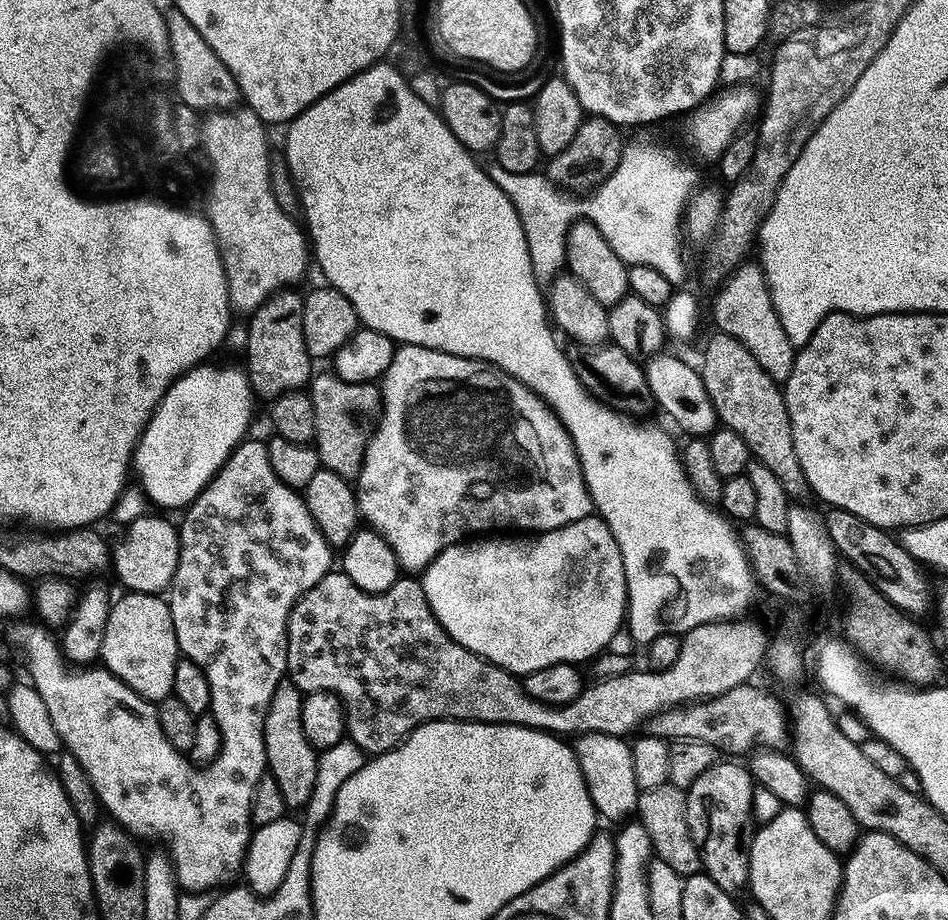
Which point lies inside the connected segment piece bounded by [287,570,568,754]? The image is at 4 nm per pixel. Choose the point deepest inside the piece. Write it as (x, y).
(385, 654)

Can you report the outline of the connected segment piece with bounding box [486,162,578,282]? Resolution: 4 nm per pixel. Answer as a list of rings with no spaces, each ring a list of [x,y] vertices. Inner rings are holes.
[[[495,162],[489,163],[486,171],[488,177],[497,184],[506,198],[514,206],[518,218],[522,222],[522,230],[526,238],[526,246],[530,250],[532,269],[537,281],[551,282],[561,275],[565,267],[564,243],[568,237],[568,227],[577,219],[576,200],[573,193],[556,187],[547,175],[539,171],[526,174],[510,174],[510,170],[502,170],[502,166]]]

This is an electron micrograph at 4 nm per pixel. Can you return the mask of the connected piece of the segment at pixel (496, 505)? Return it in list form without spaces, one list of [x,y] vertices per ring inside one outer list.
[[[401,344],[378,387],[382,411],[376,430],[368,439],[360,477],[354,481],[356,506],[363,523],[394,550],[405,573],[423,573],[439,552],[473,534],[493,530],[542,532],[542,524],[526,524],[522,518],[544,516],[532,504],[540,504],[542,496],[544,508],[544,496],[554,496],[556,488],[554,466],[548,466],[546,458],[550,434],[542,414],[549,407],[542,406],[521,380],[485,360],[446,354],[417,344]]]

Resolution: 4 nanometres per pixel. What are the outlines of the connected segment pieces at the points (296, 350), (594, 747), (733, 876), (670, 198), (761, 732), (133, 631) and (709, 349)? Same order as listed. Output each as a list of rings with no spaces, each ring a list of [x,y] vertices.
[[[281,290],[261,304],[255,312],[251,313],[248,324],[248,383],[252,385],[253,393],[261,396],[265,402],[277,400],[287,392],[299,392],[311,381],[314,375],[314,358],[306,350],[306,342],[302,338],[302,306],[304,296],[296,293],[296,290]]]
[[[598,731],[584,732],[572,742],[573,752],[579,762],[587,792],[597,813],[604,819],[625,821],[637,806],[640,789],[634,778],[634,760],[631,743],[625,738]]]
[[[718,762],[699,776],[686,790],[686,822],[692,835],[692,847],[700,852],[703,875],[710,877],[722,890],[736,894],[748,883],[748,847],[754,835],[752,773],[743,763]]]
[[[636,140],[633,144],[631,141],[620,155],[614,174],[581,199],[584,201],[580,204],[579,215],[602,230],[602,238],[610,242],[610,250],[614,250],[625,264],[650,266],[660,271],[674,286],[680,286],[684,280],[684,252],[680,249],[682,217],[697,184],[695,170],[674,149],[655,144],[652,140]]]
[[[749,682],[738,685],[721,696],[698,700],[695,703],[682,704],[679,707],[671,707],[664,712],[653,716],[646,724],[647,735],[663,736],[665,740],[681,740],[682,738],[698,738],[698,742],[710,742],[710,746],[716,748],[717,753],[744,752],[748,754],[761,744],[764,746],[780,746],[786,740],[786,708],[772,696],[767,696],[760,688],[755,688],[755,683]]]
[[[128,592],[120,601],[117,599],[109,610],[100,655],[103,667],[112,672],[126,686],[136,691],[142,698],[159,702],[166,699],[167,696],[173,695],[174,670],[180,656],[180,648],[176,644],[174,622],[170,618],[167,599],[150,592]]]
[[[719,330],[713,333],[704,348],[704,361],[698,364],[698,371],[704,380],[706,394],[710,394],[717,421],[734,430],[734,434],[742,434],[742,442],[746,442],[753,457],[774,473],[774,478],[782,482],[782,490],[786,490],[789,497],[797,498],[803,492],[807,493],[809,486],[802,474],[802,466],[798,466],[798,454],[794,454],[794,434],[781,385],[758,366],[754,354],[750,354],[742,342]]]

